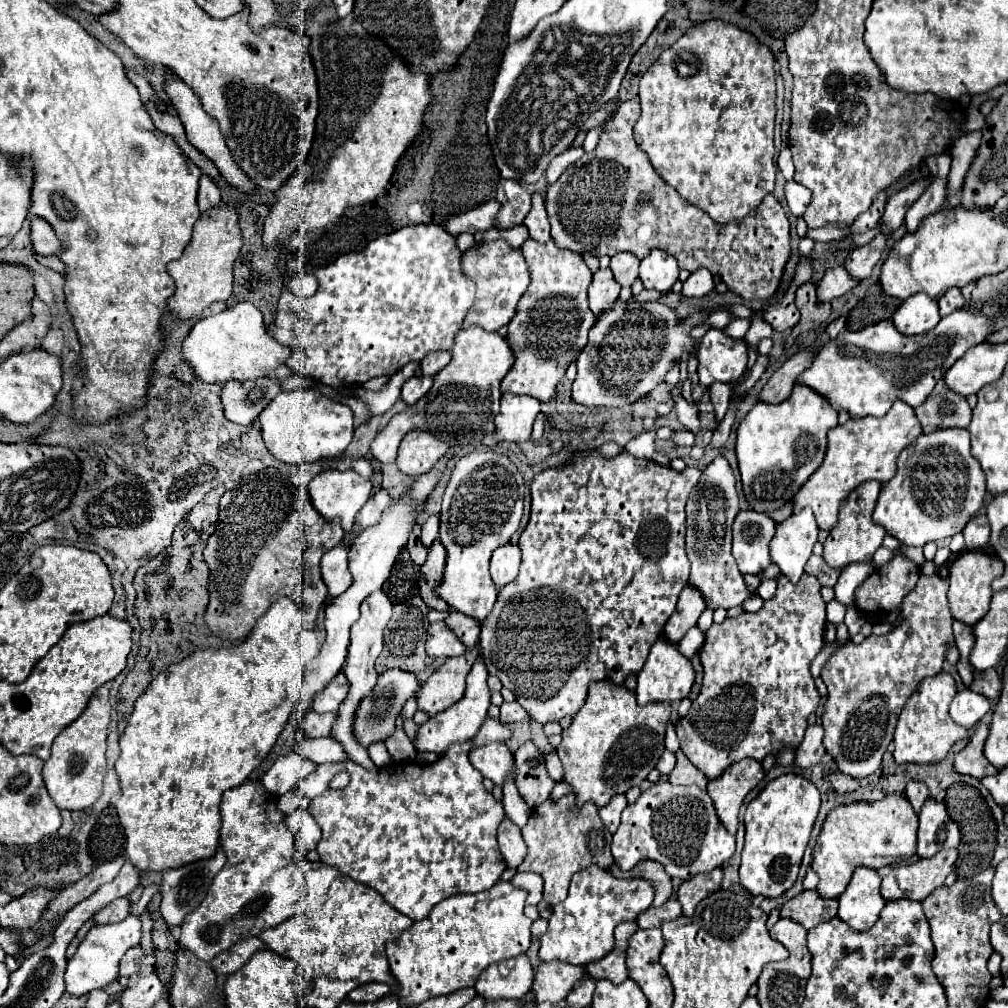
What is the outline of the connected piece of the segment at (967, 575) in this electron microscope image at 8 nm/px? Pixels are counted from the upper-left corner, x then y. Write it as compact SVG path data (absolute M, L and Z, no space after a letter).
M964 551L950 567L950 591L948 591L948 599L950 599L950 609L952 609L952 617L966 623L966 625L976 625L976 621L980 617L984 617L990 609L990 599L992 599L992 581L996 577L1000 577L1004 573L1004 563L998 557L990 557L986 553L980 551Z

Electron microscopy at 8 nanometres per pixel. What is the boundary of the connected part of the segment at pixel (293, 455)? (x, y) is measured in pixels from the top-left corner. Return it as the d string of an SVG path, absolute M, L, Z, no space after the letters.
M316 389L278 393L274 401L260 413L258 419L262 423L262 437L268 451L278 461L292 465L314 463L318 459L330 459L344 453L354 433L350 407L322 395Z

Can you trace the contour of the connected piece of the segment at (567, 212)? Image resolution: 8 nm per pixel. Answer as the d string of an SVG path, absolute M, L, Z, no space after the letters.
M630 99L620 103L616 115L606 123L600 135L600 143L594 151L582 155L576 163L572 163L562 177L548 187L546 209L552 225L552 239L558 247L576 251L580 255L616 255L620 251L630 251L638 259L644 259L652 249L662 249L678 259L678 265L686 271L696 271L700 267L708 269L712 275L718 275L726 287L744 297L744 299L760 299L770 301L780 277L784 273L784 265L790 259L790 233L788 233L788 217L780 205L780 201L768 193L758 209L746 215L742 221L732 221L726 225L716 223L708 213L690 205L686 199L678 195L676 189L666 185L662 177L650 165L650 159L634 141L632 127L640 117L640 99Z

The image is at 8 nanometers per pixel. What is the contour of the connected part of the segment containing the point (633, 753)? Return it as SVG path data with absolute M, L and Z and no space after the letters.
M612 681L590 683L588 699L578 709L572 725L562 731L556 753L566 769L562 783L568 783L576 801L574 807L594 803L604 807L618 793L638 787L654 769L664 751L664 731L670 719L670 703L650 703L640 707L634 691Z

